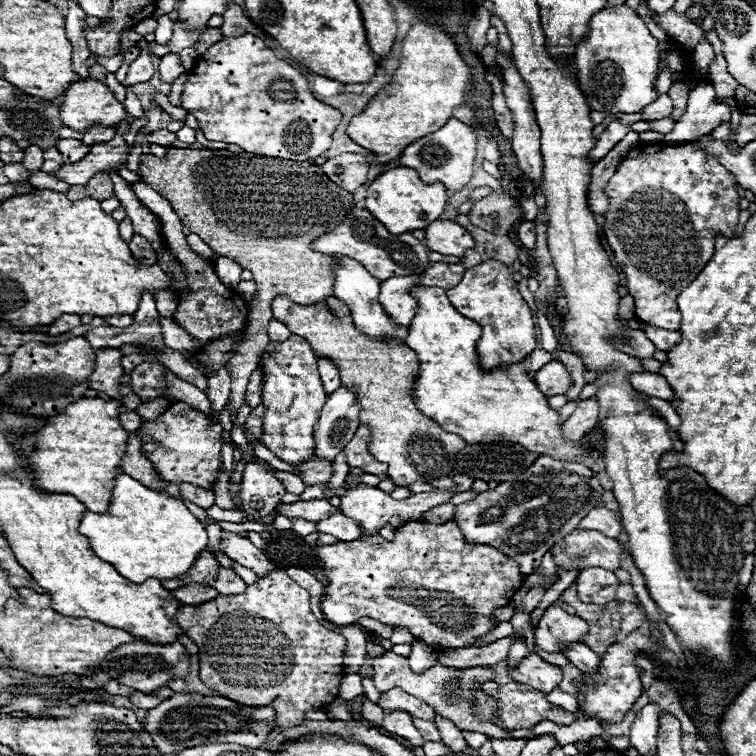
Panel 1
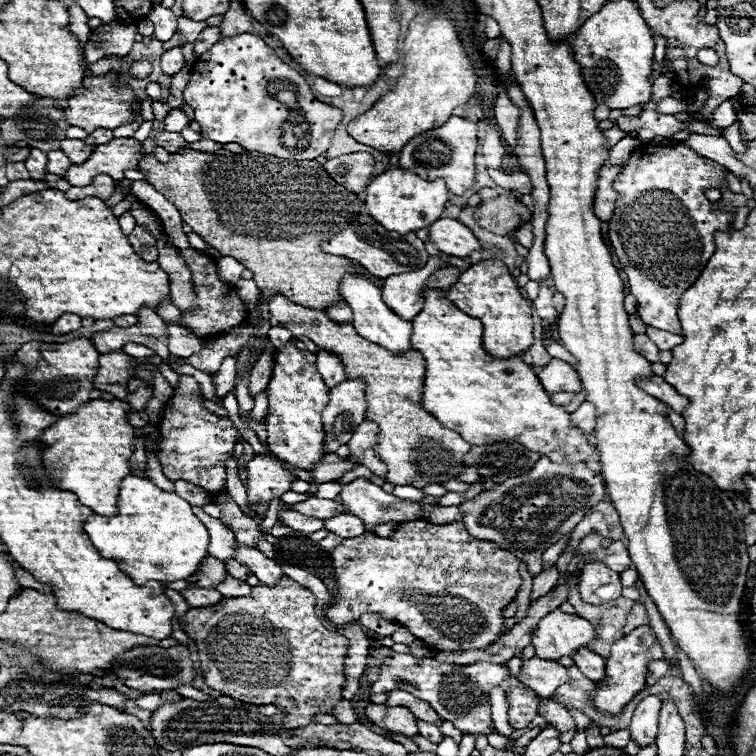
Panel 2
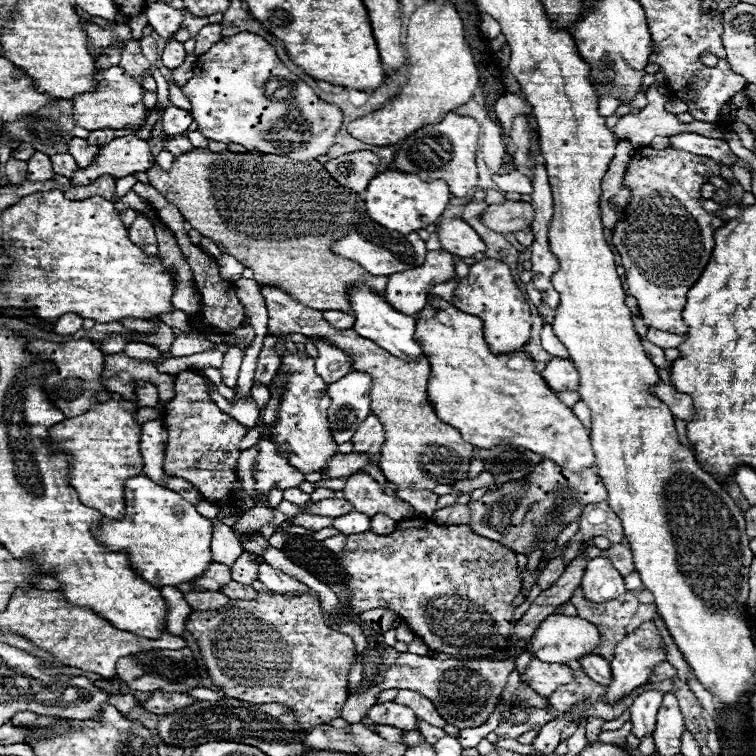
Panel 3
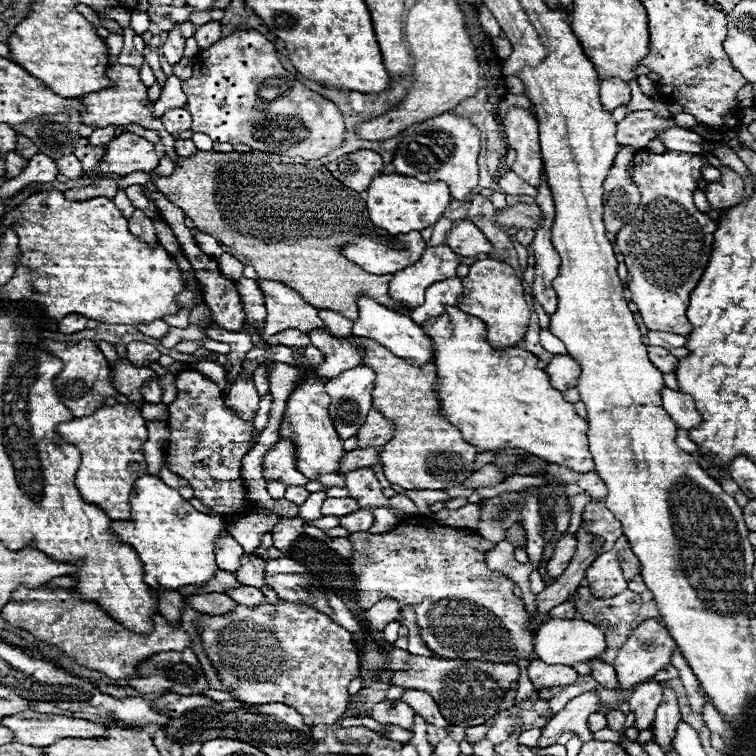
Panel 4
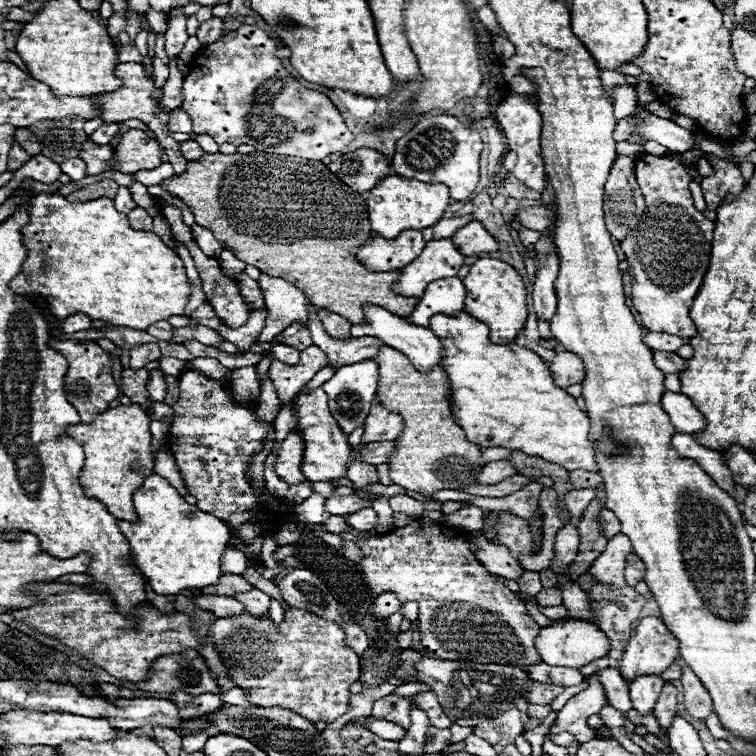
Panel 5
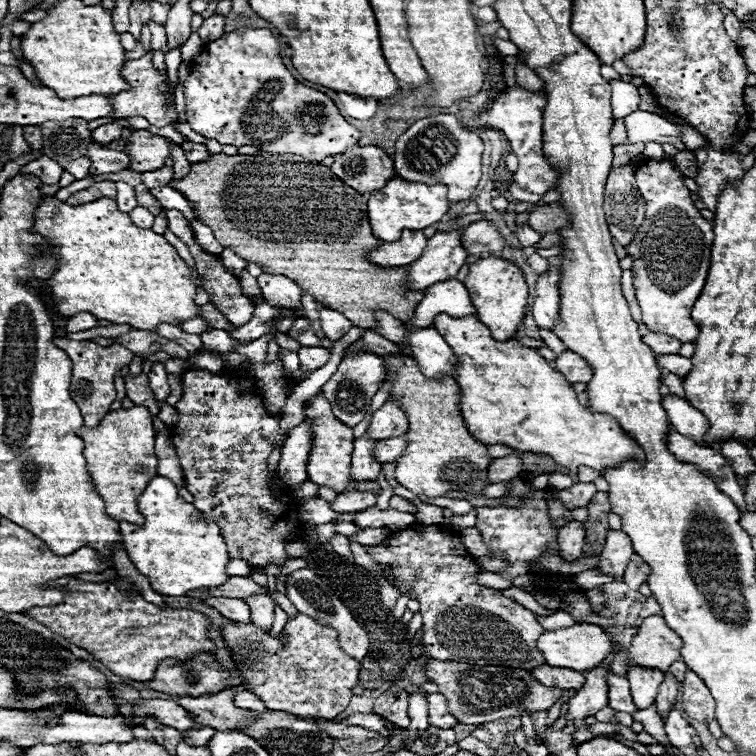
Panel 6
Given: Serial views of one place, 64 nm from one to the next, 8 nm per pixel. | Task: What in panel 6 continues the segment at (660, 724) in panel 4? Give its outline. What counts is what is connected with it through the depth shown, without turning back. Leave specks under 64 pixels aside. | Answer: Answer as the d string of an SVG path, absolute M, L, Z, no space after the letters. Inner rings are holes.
M668 672L664 682L660 684L660 690L658 690L658 696L656 696L656 708L658 708L658 714L664 718L666 712L670 712L670 708L674 706L676 702L676 694L678 694L678 680Z

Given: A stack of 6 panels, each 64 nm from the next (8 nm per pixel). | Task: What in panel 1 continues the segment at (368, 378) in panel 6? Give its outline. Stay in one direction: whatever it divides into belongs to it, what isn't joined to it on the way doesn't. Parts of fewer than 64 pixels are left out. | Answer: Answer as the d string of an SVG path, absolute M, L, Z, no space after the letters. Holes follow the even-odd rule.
M340 386L328 396L316 424L316 458L334 460L360 426L360 404L352 388Z

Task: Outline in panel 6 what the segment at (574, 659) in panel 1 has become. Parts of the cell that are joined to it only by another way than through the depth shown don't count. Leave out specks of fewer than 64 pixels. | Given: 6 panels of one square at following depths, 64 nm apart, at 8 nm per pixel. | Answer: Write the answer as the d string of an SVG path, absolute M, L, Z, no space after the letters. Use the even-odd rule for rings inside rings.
M608 674L608 688L610 688L610 692L608 692L610 706L616 712L628 712L628 714L638 712L638 708L632 702L630 684L626 678L620 678L616 674Z

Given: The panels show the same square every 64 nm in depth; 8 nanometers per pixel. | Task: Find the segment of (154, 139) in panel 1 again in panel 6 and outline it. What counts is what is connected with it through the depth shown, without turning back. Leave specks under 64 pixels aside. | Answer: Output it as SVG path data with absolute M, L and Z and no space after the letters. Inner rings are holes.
M184 142L182 150L184 150L184 154L186 154L186 158L188 158L190 164L202 162L202 160L210 158L210 152L206 150L206 146L200 146L200 144L194 144L194 142Z

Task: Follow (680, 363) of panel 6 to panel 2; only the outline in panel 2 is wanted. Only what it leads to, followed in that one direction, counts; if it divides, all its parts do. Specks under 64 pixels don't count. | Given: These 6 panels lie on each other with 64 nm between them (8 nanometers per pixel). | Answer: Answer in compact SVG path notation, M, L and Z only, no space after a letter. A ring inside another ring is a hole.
M636 334L634 336L634 346L650 362L660 362L660 350L656 348L656 344L652 344L652 340L648 340L646 334Z

